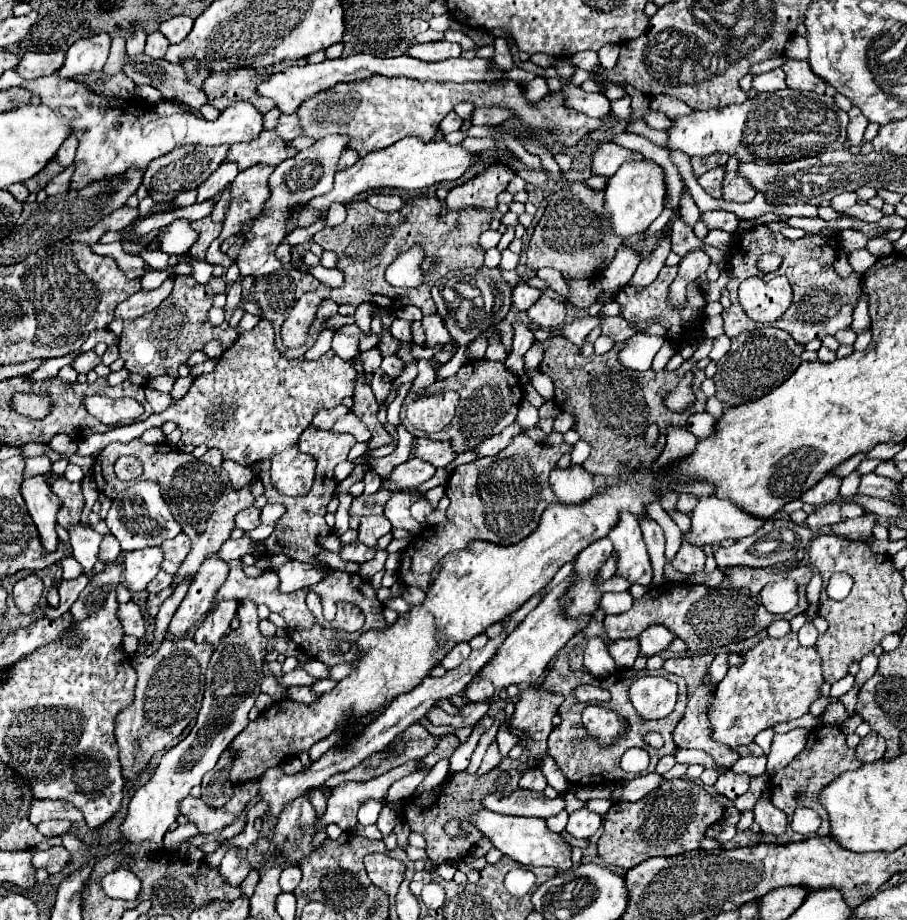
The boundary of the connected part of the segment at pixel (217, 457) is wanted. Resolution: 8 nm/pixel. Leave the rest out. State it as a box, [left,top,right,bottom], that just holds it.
[92,438,254,590]

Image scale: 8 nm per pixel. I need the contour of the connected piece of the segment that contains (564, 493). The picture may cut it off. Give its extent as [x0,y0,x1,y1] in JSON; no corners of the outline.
[550,464,594,504]

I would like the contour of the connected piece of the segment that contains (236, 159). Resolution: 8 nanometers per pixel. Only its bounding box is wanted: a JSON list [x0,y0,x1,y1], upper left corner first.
[226,130,296,170]

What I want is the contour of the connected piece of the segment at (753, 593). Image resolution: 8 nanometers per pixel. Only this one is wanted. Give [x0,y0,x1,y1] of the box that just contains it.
[604,566,812,654]

